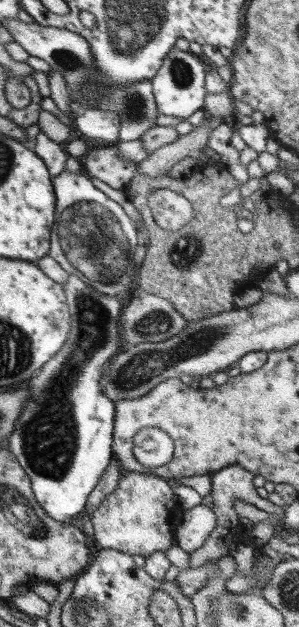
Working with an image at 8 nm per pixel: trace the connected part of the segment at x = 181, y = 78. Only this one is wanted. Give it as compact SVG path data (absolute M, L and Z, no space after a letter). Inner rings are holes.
M172 48L162 61L161 68L152 80L152 91L156 99L159 114L185 118L192 116L196 110L205 106L205 79L207 65L190 51Z

